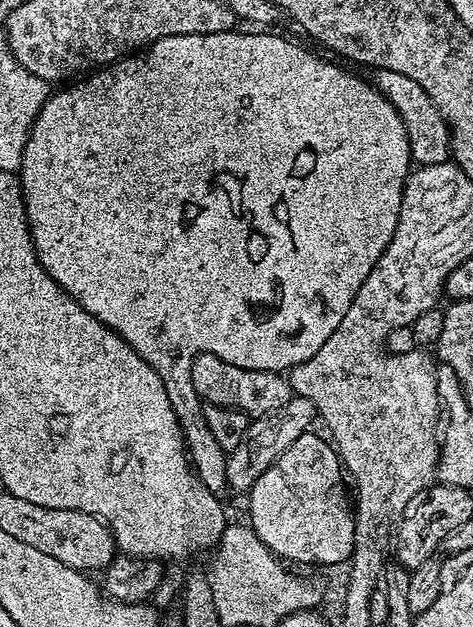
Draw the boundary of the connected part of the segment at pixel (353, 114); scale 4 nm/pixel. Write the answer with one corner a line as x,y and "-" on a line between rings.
235,29
224,33
208,33
207,35
177,35
176,37
164,37
160,41
150,44
149,47
131,53
125,59
118,59
115,63
108,63
104,67
97,68
85,77
71,82
63,91
55,90
50,98
40,109
36,121
30,130
28,141
24,145
24,157
22,165
16,174
22,184
22,196
26,206
26,220
30,226
30,236
36,249
36,257
40,265
64,289
73,297
75,303
82,306
83,311
92,313
98,323
103,323
108,329
116,332
130,348
137,353
164,381
164,389
168,393
168,401
172,401
172,413
176,413
178,424
182,430
182,442
186,444
186,453
192,464
192,470
198,477
198,481
208,488
211,495
221,496
227,490
226,485
226,460
228,452
220,449
216,437
212,437
212,429
208,429
208,421
204,417
202,398
196,393
192,385
192,361
196,361
198,355
212,353
212,357
220,357
220,361
228,361
228,365
240,365
240,369
256,369
257,371
276,371
279,373
289,372
291,367
300,365
308,361
316,353
320,353
320,345
336,333
336,325
344,321
344,313
352,305
352,301
360,293
360,285
368,281
368,273
380,261
384,249
388,249
388,241
392,241
392,233
396,233
396,221
400,217
400,201
404,193
406,178
410,176
412,170
412,160
410,157
410,146
408,145
408,133
404,129
404,121
396,109
387,99
379,93
377,86
373,82
365,83
358,75
353,75
350,71
345,71
342,67
337,67
334,63
329,63
326,59
321,59
318,55
313,55
306,47
301,47
298,43
293,43
290,39
285,39
282,35
266,35
270,33
258,33
262,35
249,35
246,31

